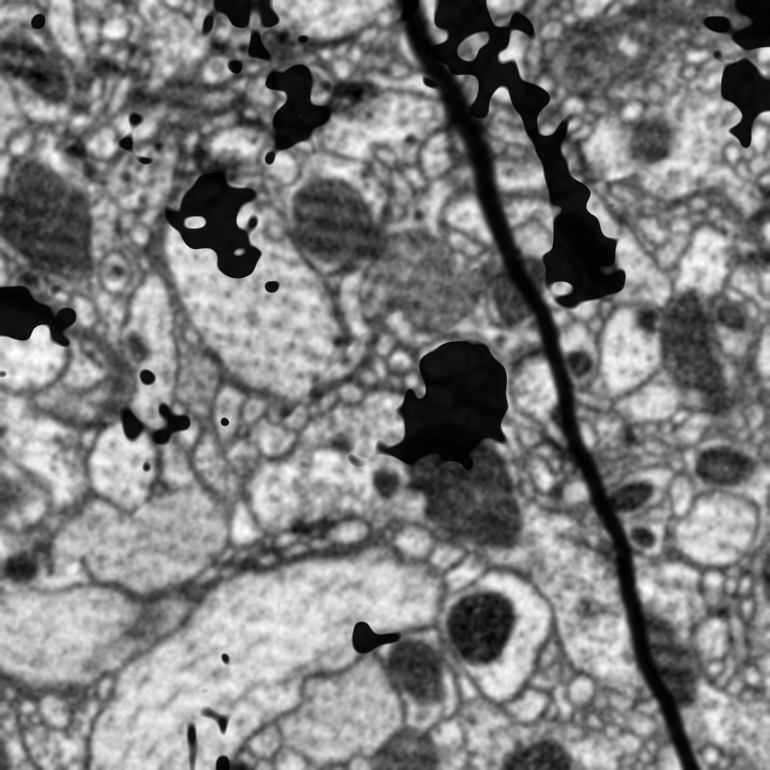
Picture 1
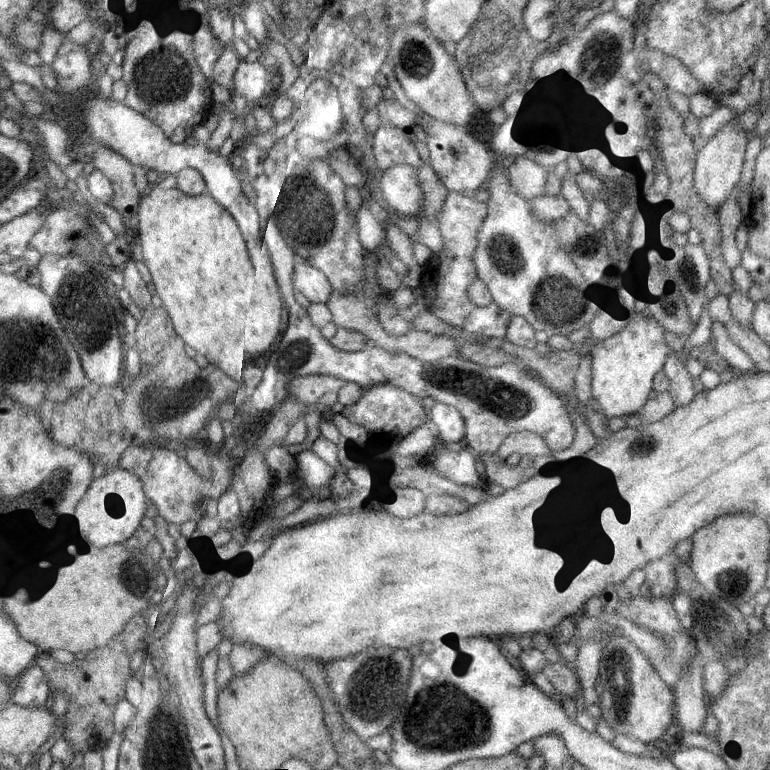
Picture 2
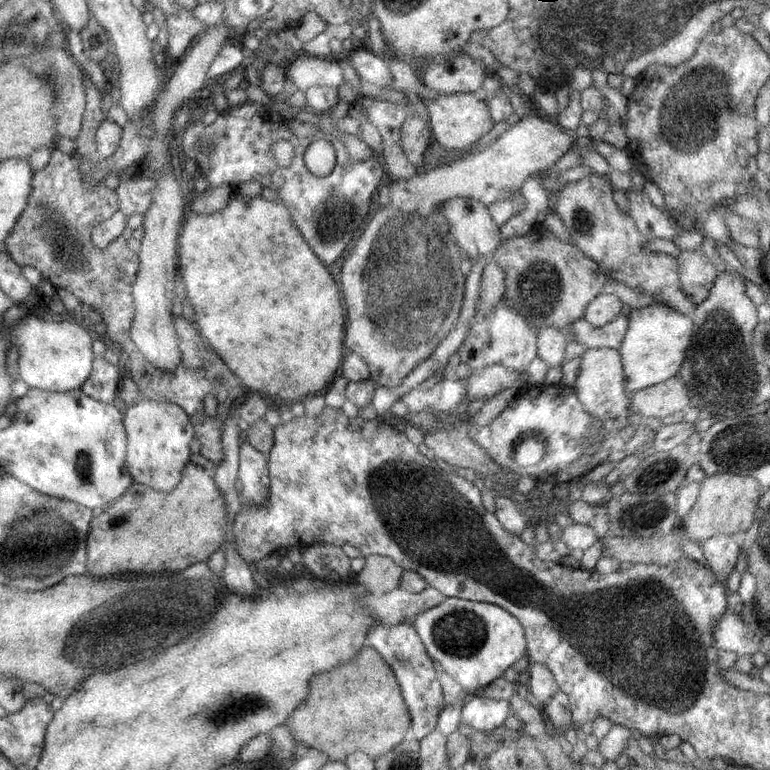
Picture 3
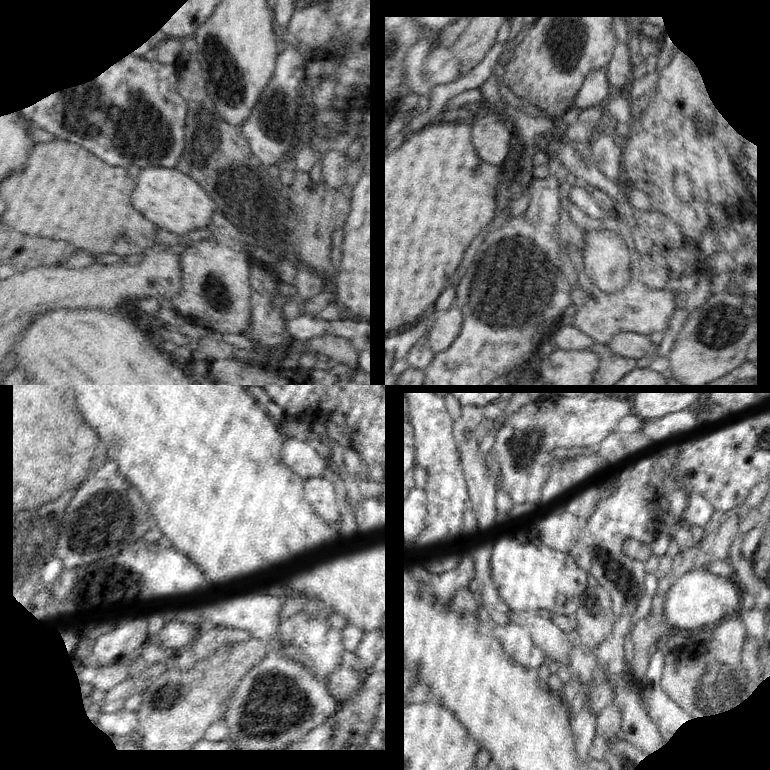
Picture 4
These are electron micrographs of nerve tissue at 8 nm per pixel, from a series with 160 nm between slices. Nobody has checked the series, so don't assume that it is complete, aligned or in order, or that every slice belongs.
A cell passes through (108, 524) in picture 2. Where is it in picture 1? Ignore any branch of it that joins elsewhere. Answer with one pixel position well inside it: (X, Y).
(123, 466)

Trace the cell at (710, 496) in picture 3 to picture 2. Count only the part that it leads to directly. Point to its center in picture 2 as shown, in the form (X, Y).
(729, 560)

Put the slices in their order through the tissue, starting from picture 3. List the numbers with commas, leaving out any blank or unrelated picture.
3, 1, 4, 2

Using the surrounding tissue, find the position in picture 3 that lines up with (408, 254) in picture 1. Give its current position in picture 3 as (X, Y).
(405, 249)

